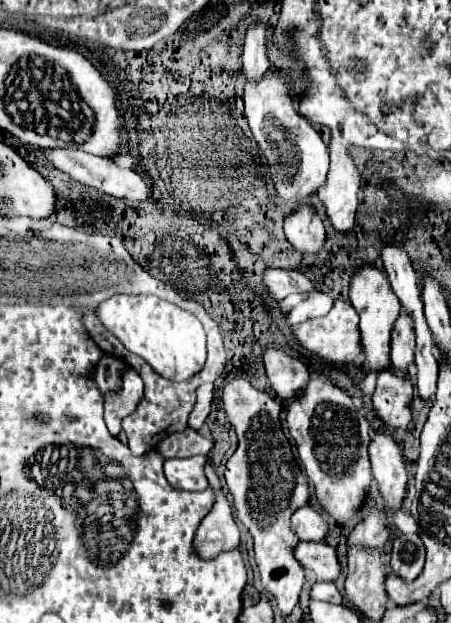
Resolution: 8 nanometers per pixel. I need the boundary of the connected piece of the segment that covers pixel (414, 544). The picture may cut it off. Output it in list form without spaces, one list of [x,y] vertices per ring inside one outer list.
[[[397,535],[391,551],[391,571],[405,583],[413,583],[425,563],[425,547],[419,535]]]

